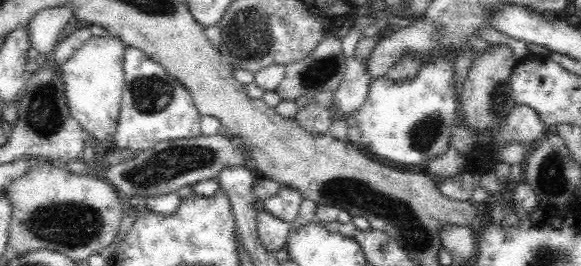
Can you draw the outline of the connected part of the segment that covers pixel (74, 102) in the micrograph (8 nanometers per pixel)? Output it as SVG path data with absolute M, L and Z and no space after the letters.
M102 34L102 36L90 36L76 54L60 66L68 104L72 110L72 116L80 122L82 130L86 134L96 134L110 150L114 148L112 132L120 110L122 92L126 86L124 76L124 52L126 44L120 40L120 36L114 34Z

